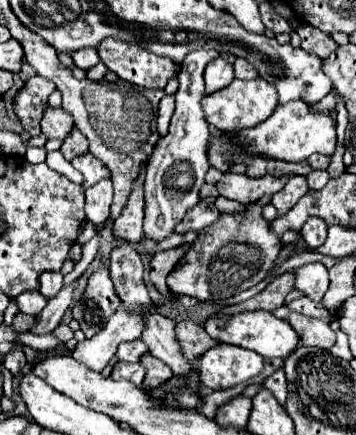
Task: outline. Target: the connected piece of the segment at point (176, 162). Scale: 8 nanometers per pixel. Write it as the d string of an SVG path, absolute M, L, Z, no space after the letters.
M193 51L181 63L179 69L179 89L175 93L177 109L169 125L169 133L159 139L159 145L151 153L145 177L145 223L143 223L143 239L151 239L159 243L167 239L175 225L185 217L185 213L199 201L199 189L205 183L205 175L211 167L207 161L207 145L209 145L209 127L205 121L205 113L201 109L201 97L205 93L203 71L209 61L219 57L219 51Z

